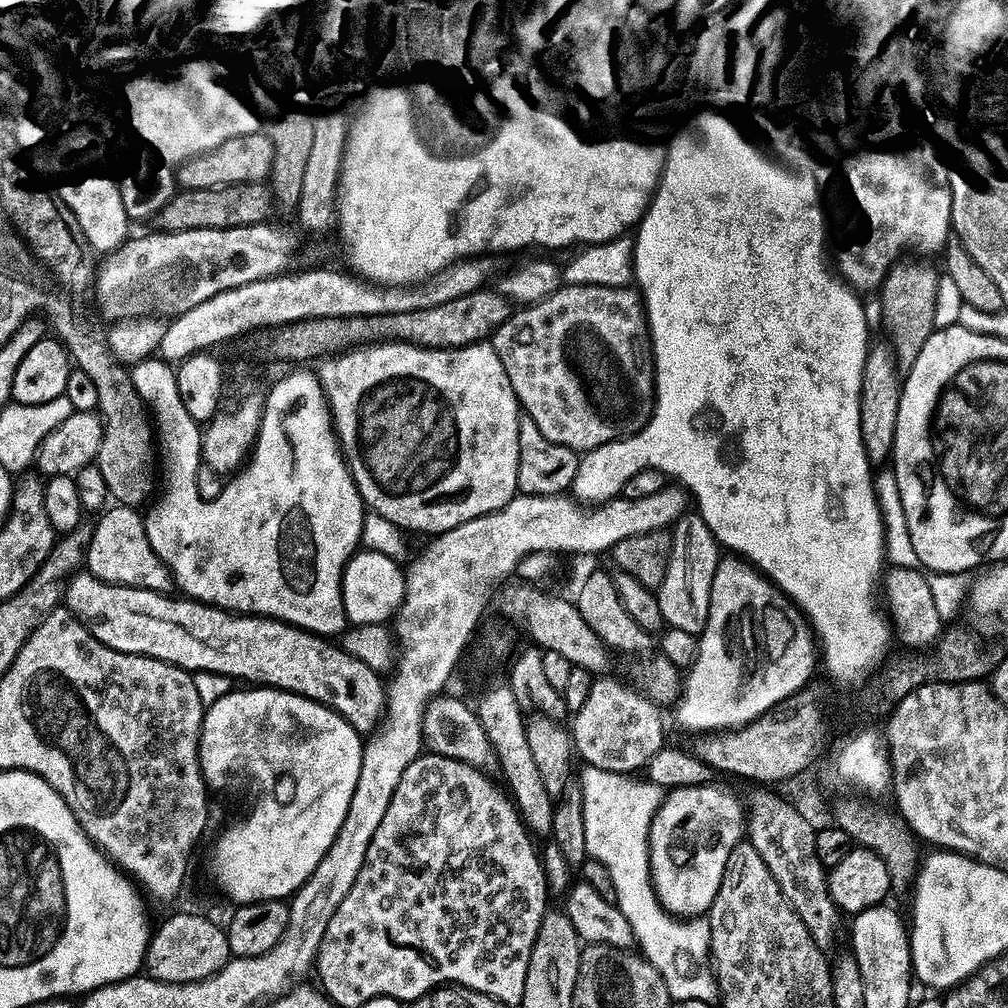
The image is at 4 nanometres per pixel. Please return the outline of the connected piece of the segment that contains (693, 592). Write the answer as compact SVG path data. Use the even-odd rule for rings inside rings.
M699 514L684 516L677 522L672 536L670 532L670 551L666 559L669 569L666 570L665 581L658 589L662 618L669 629L685 631L699 638L706 630L707 619L710 618L711 591L722 559L720 544Z

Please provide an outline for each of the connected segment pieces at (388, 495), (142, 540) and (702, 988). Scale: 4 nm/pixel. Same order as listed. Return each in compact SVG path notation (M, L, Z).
M376 343L370 344L368 347L355 347L351 351L341 352L339 355L333 355L331 358L325 359L325 363L318 368L318 375L320 377L320 384L324 388L324 393L328 399L328 405L332 411L332 422L336 425L336 438L340 442L340 450L344 454L344 459L348 461L348 469L352 472L354 482L358 486L358 490L362 494L365 505L373 513L380 515L384 519L388 519L394 527L399 530L403 530L405 533L409 532L421 532L422 535L428 536L427 538L435 538L440 535L446 534L447 531L457 530L458 526L466 524L466 522L473 522L474 520L486 515L495 513L504 509L513 499L515 499L519 493L518 491L518 474L519 474L519 422L522 415L522 409L520 400L517 398L513 386L511 386L510 377L506 374L506 369L502 366L502 359L499 358L498 354L492 348L491 343L478 343L470 345L466 348L456 349L428 349L419 348L419 346L412 343Z
M113 507L95 521L96 533L90 543L87 571L107 584L121 584L127 588L148 588L152 592L171 593L174 588L172 573L160 561L150 546L144 529L145 517L135 508Z
M585 767L584 773L578 776L581 784L582 794L585 802L585 834L586 834L586 850L589 857L598 862L602 862L602 866L606 866L606 870L610 870L610 878L614 882L614 890L616 891L616 907L620 908L622 914L626 916L626 920L632 927L635 936L635 943L638 945L639 951L644 959L649 960L654 966L654 970L658 970L662 974L663 981L666 982L667 989L670 990L671 998L675 1003L682 1001L702 1001L710 1006L715 1005L719 1001L720 989L717 986L715 973L711 968L711 946L712 946L712 921L709 917L693 917L687 920L681 920L672 916L671 913L665 911L660 905L660 899L656 896L656 889L652 886L652 863L650 862L650 830L654 818L658 814L661 804L664 803L666 795L665 789L654 786L642 778L631 778L629 775L618 772L607 772L606 770L598 770L597 768Z

